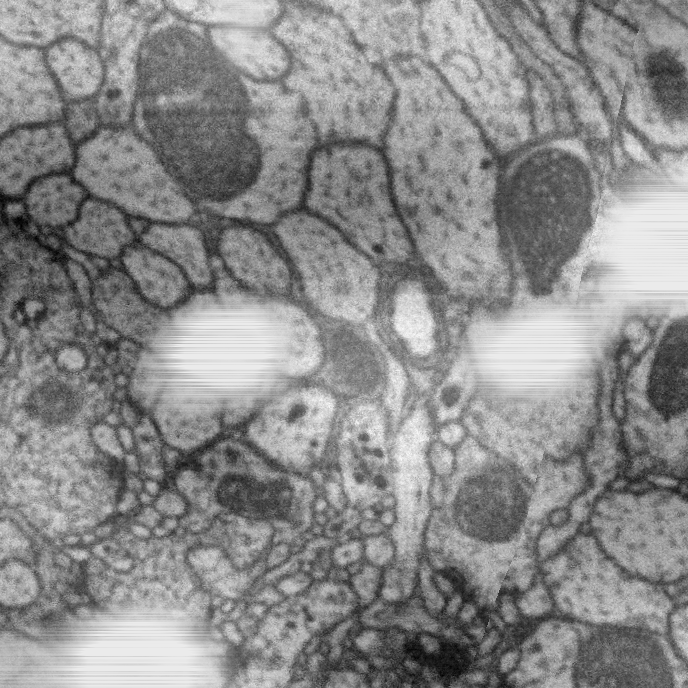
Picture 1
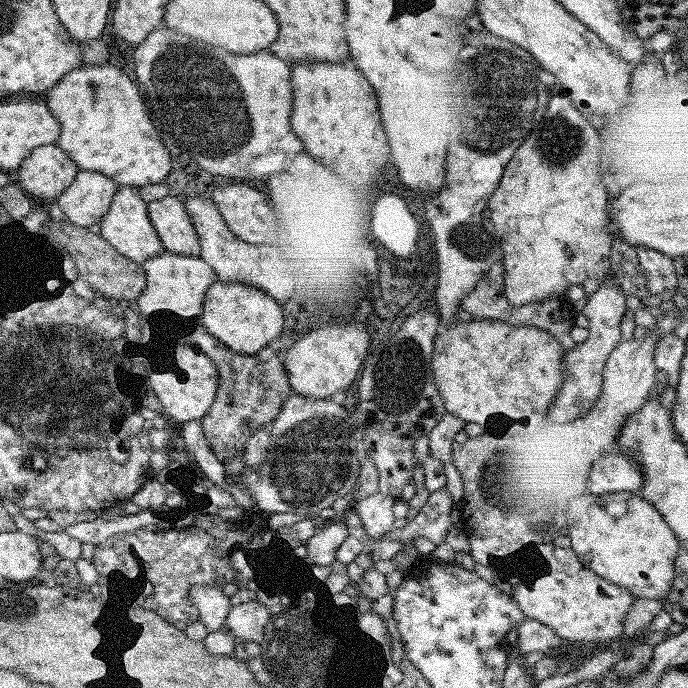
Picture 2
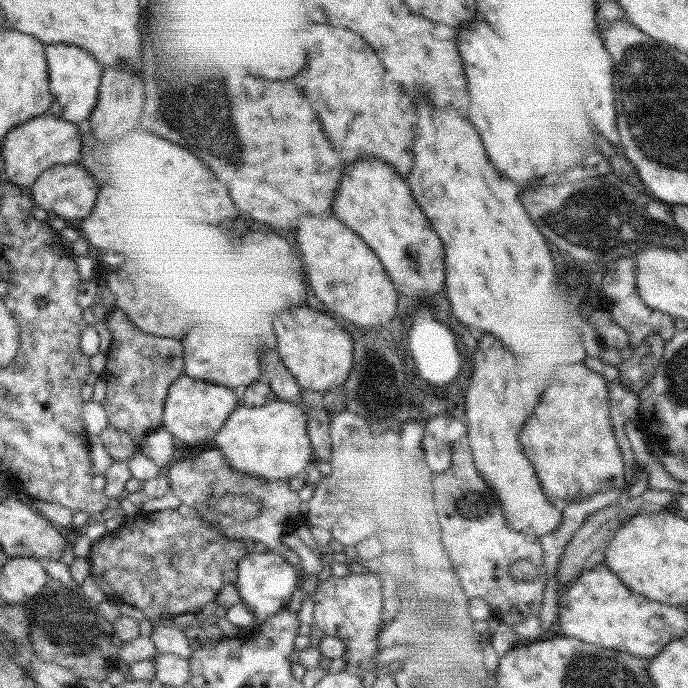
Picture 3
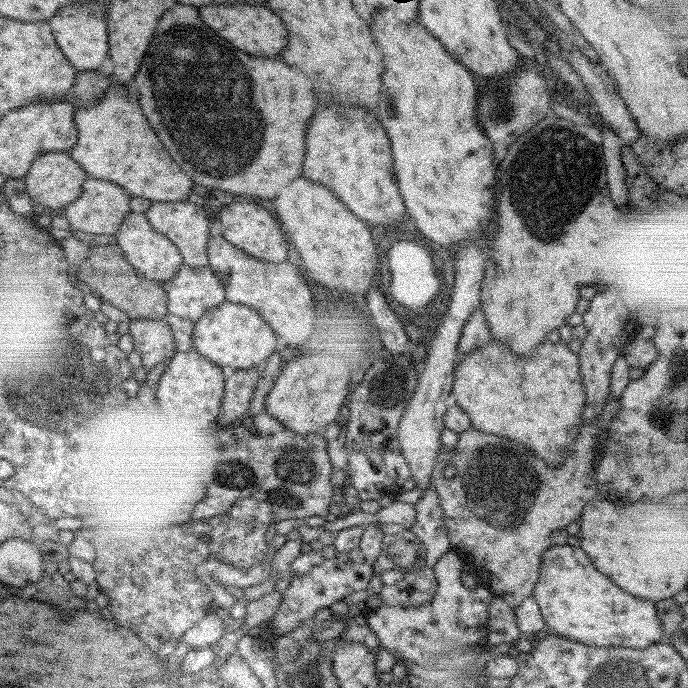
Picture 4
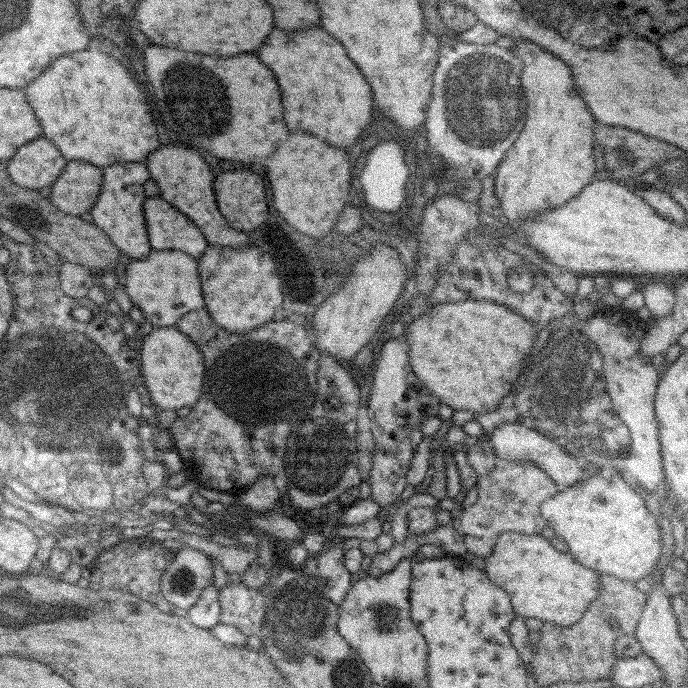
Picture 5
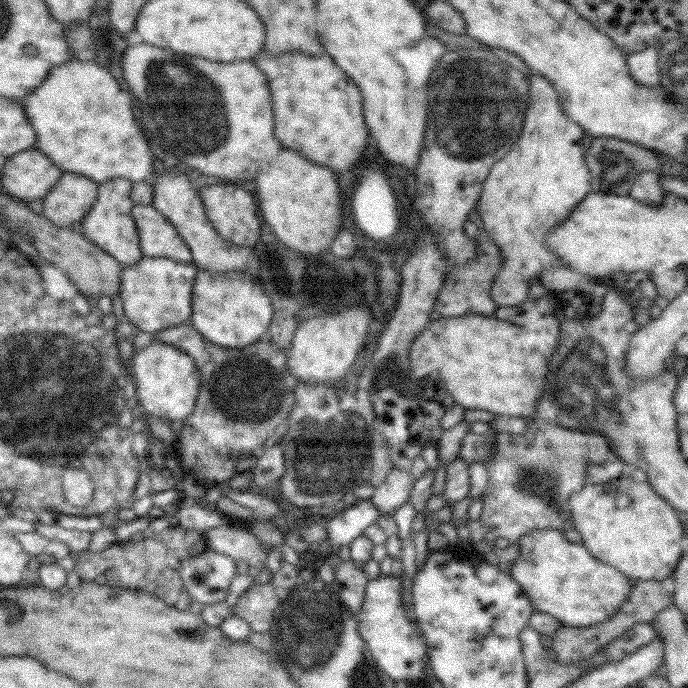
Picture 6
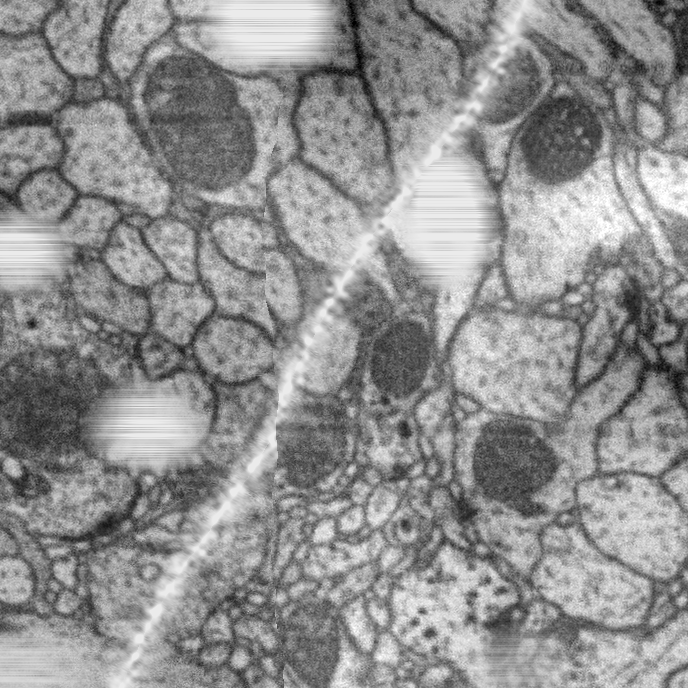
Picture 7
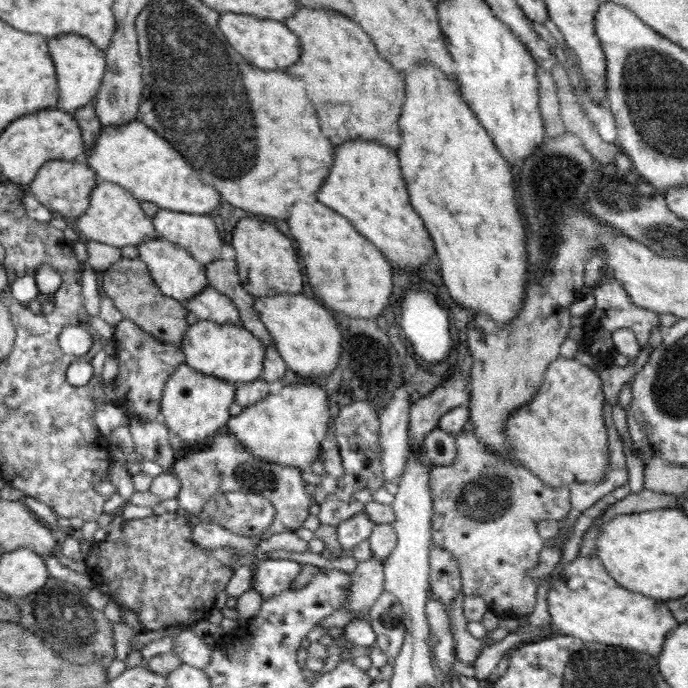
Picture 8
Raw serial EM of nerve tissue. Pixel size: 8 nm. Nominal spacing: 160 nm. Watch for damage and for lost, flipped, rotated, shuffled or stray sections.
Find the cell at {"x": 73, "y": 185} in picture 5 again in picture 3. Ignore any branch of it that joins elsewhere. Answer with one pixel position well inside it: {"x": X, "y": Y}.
{"x": 117, "y": 225}

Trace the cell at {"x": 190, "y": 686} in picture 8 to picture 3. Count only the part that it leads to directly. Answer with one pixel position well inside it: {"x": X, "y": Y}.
{"x": 172, "y": 671}

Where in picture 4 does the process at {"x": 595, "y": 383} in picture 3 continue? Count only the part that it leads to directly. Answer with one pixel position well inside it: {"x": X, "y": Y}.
{"x": 539, "y": 400}

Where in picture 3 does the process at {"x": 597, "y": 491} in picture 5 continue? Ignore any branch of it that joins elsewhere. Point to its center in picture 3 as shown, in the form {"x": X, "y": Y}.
{"x": 665, "y": 558}

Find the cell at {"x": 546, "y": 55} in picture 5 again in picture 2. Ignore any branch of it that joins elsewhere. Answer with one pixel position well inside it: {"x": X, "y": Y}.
{"x": 551, "y": 209}

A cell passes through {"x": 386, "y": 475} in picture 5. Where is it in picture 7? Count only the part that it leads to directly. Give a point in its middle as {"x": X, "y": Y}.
{"x": 382, "y": 503}

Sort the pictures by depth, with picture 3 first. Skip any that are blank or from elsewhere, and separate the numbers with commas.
3, 8, 1, 4, 7, 2, 6, 5

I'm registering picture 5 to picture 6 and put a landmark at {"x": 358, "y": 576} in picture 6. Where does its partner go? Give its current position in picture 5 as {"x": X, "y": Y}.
{"x": 346, "y": 583}

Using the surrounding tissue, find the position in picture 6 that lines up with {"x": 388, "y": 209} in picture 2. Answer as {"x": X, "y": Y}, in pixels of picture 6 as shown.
{"x": 376, "y": 216}

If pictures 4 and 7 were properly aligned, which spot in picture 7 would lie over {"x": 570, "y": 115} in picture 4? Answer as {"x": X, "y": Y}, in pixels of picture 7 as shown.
{"x": 575, "y": 93}

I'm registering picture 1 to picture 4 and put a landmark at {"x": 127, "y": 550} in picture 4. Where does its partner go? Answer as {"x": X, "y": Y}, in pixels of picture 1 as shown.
{"x": 122, "y": 567}

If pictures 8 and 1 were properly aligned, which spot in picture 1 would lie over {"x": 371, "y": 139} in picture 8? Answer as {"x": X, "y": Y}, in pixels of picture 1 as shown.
{"x": 366, "y": 156}

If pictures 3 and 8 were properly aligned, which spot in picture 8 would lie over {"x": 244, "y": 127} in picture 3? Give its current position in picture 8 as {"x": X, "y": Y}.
{"x": 244, "y": 127}

